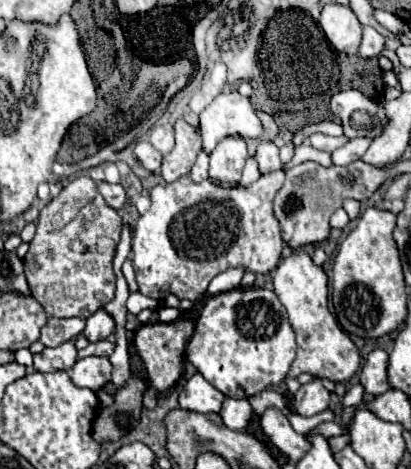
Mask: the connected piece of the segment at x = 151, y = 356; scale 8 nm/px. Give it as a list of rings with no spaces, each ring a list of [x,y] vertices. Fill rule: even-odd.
[[[178,319],[174,323],[154,323],[154,325],[144,325],[136,331],[134,343],[136,349],[144,361],[148,379],[150,379],[150,387],[146,389],[144,395],[144,407],[148,411],[152,411],[158,403],[158,392],[165,392],[171,389],[176,383],[176,379],[180,379],[182,369],[184,369],[184,349],[186,343],[190,339],[190,335],[194,333],[194,323],[190,319]]]

